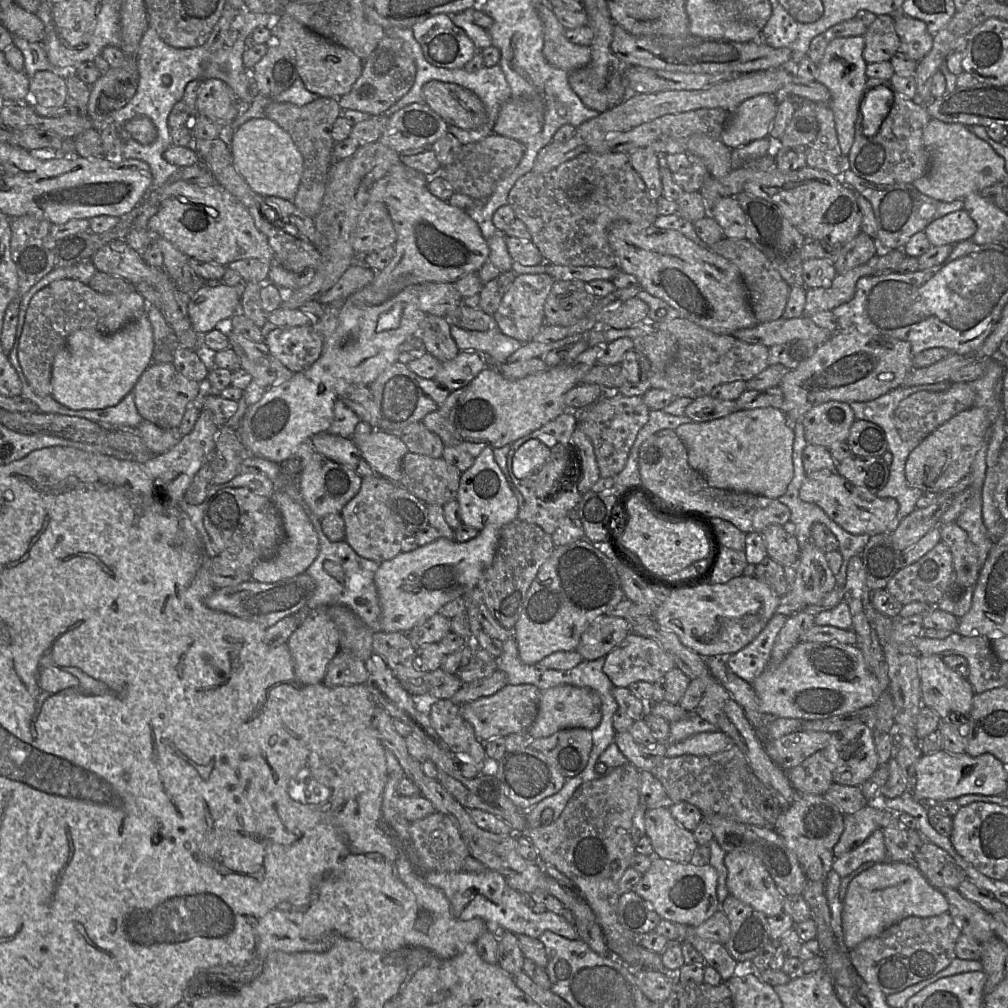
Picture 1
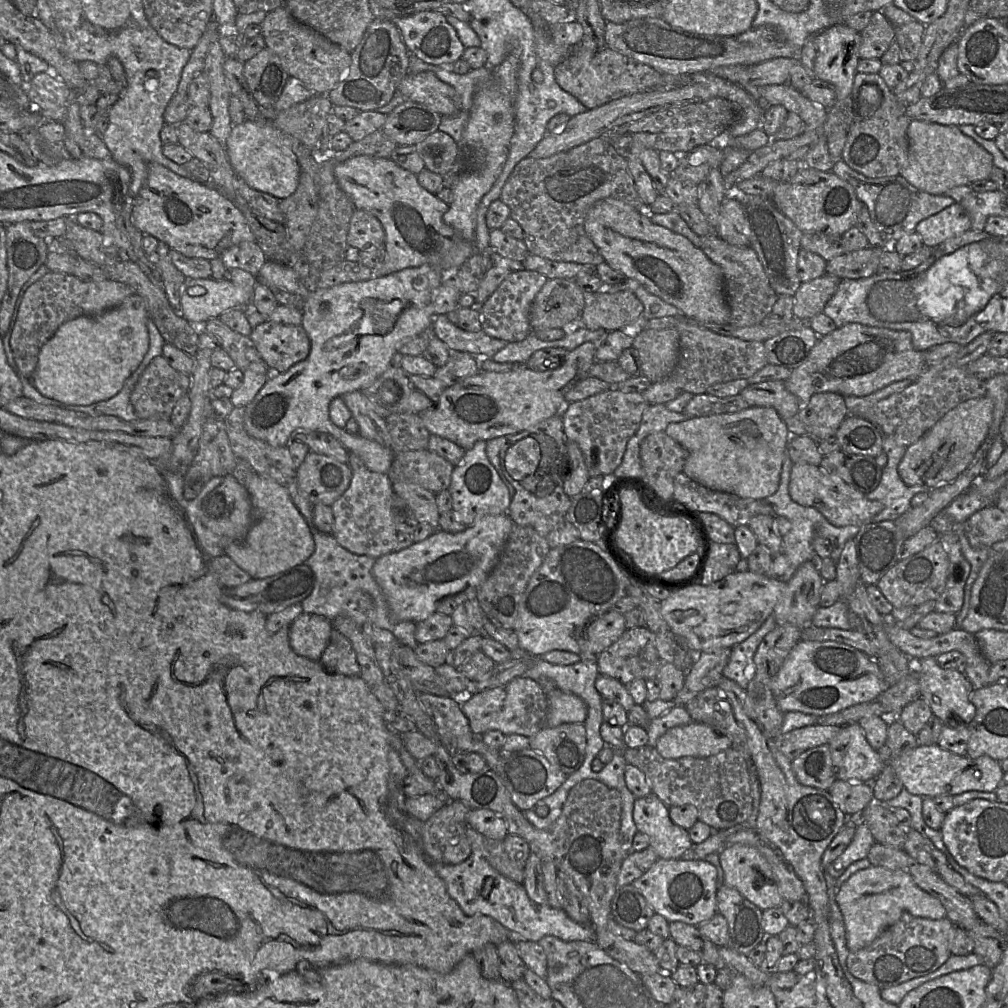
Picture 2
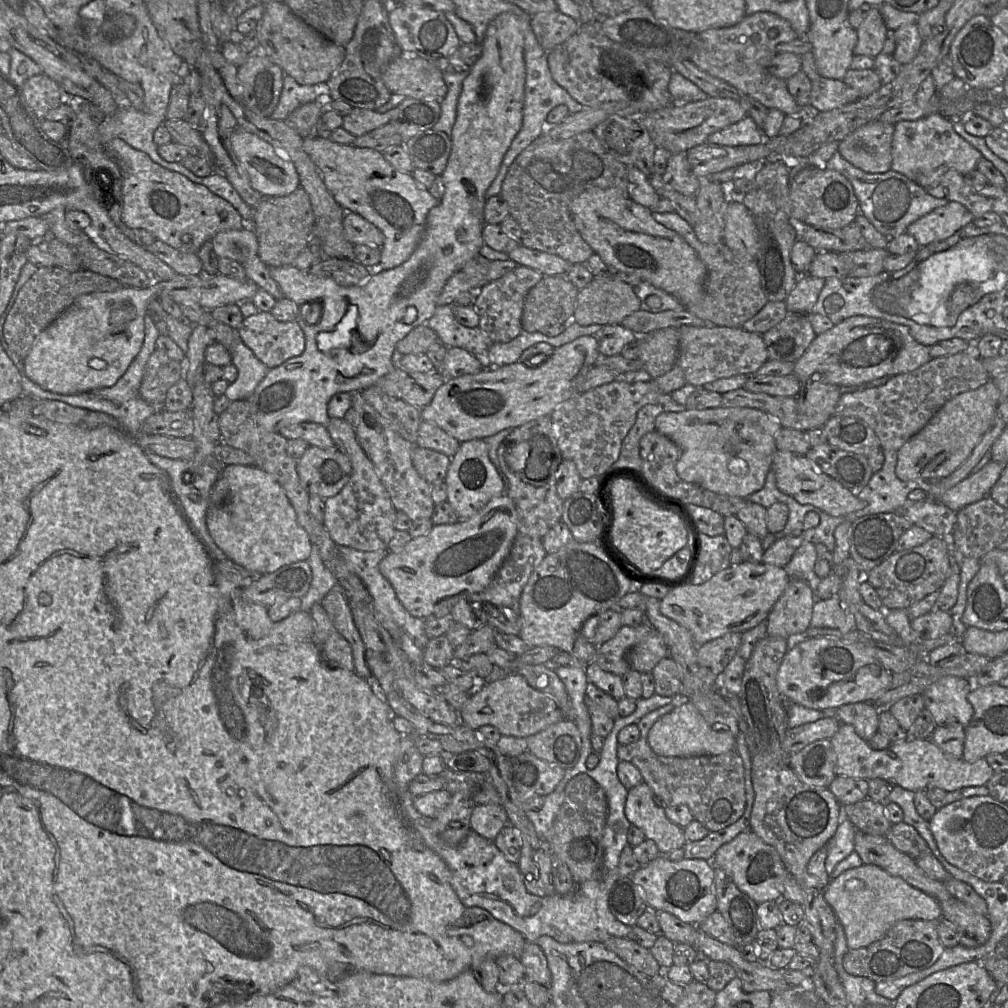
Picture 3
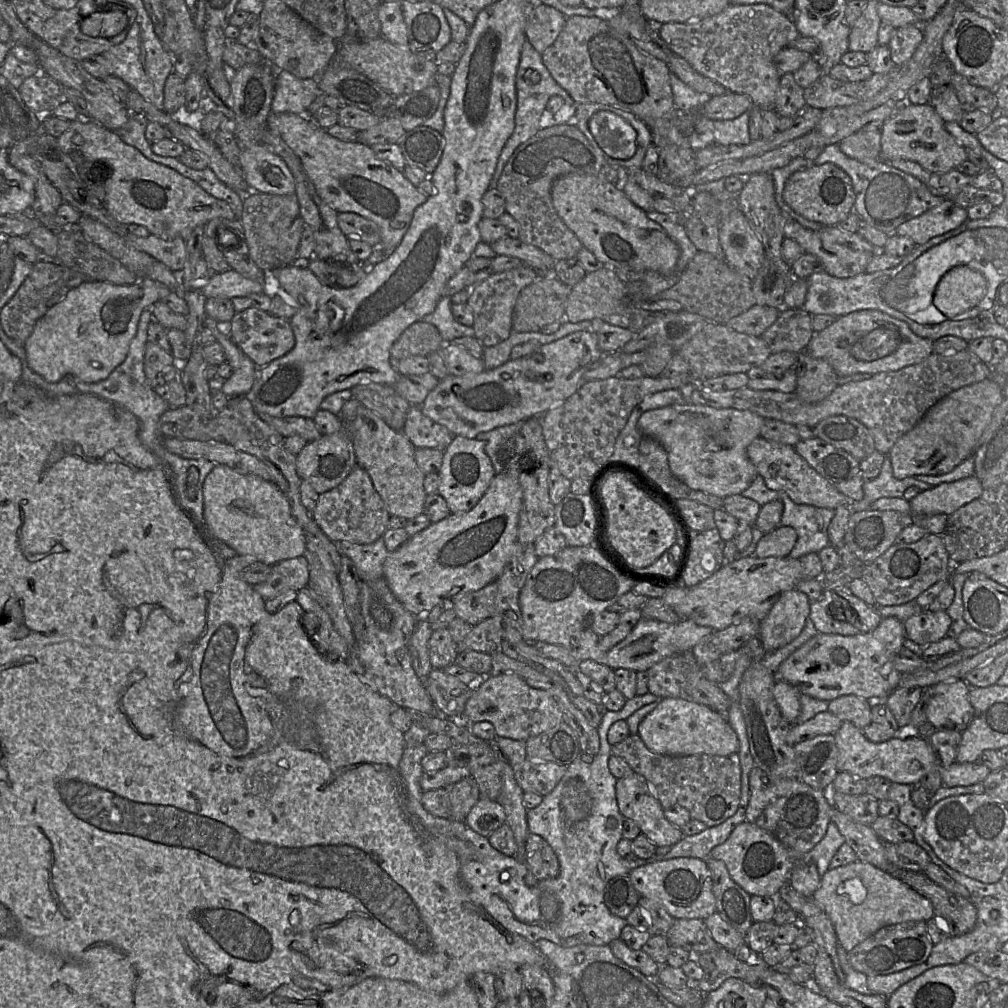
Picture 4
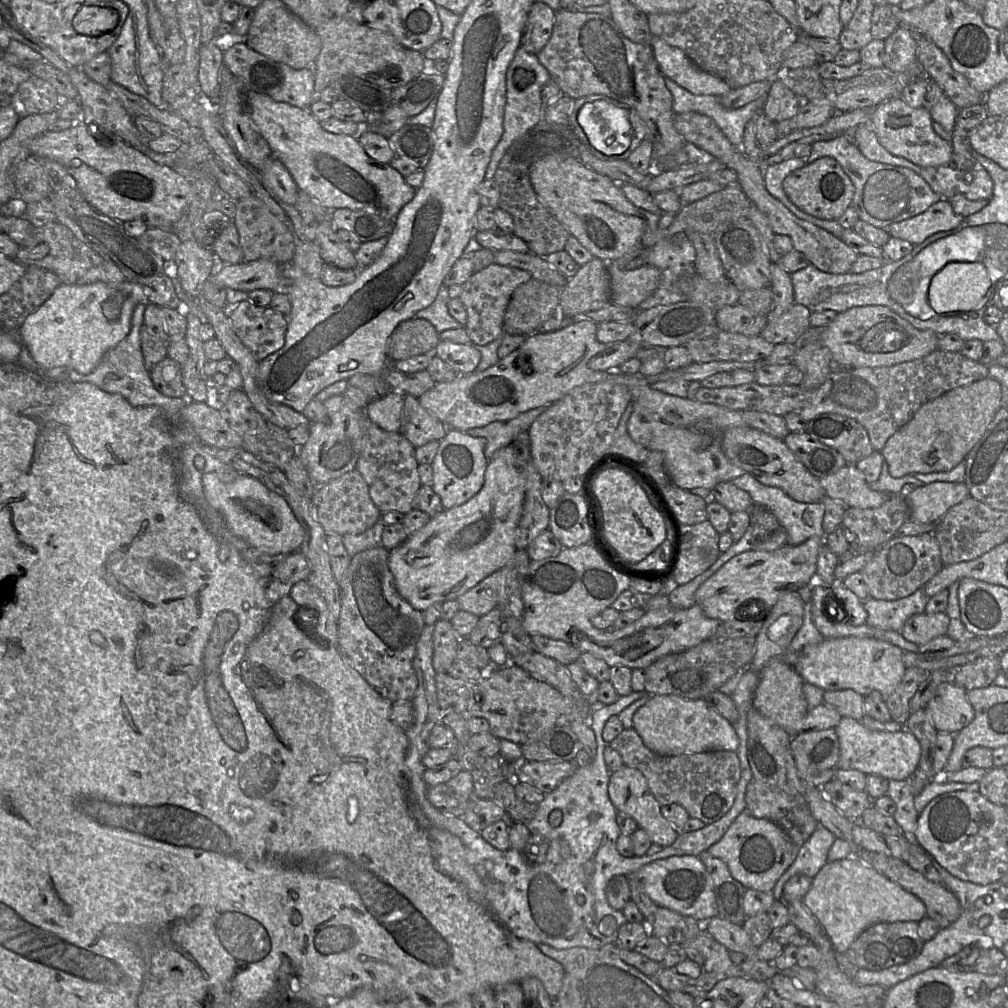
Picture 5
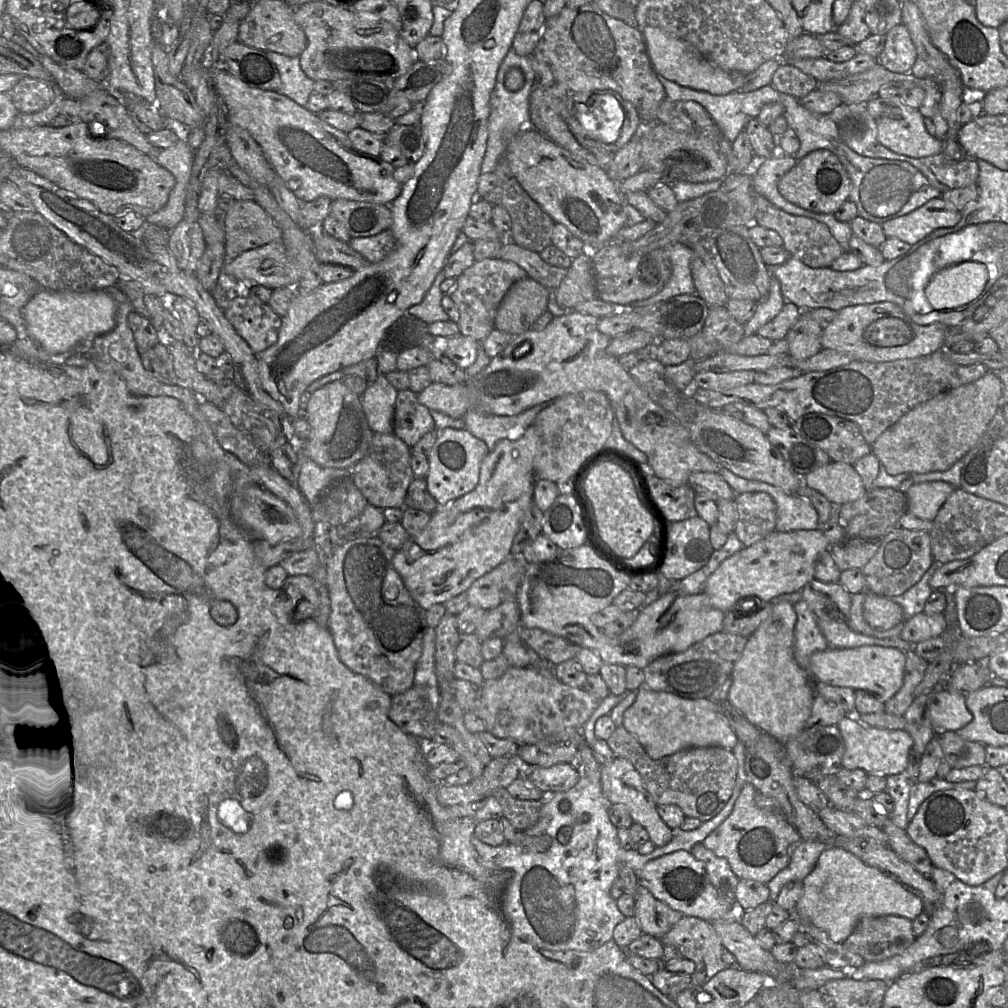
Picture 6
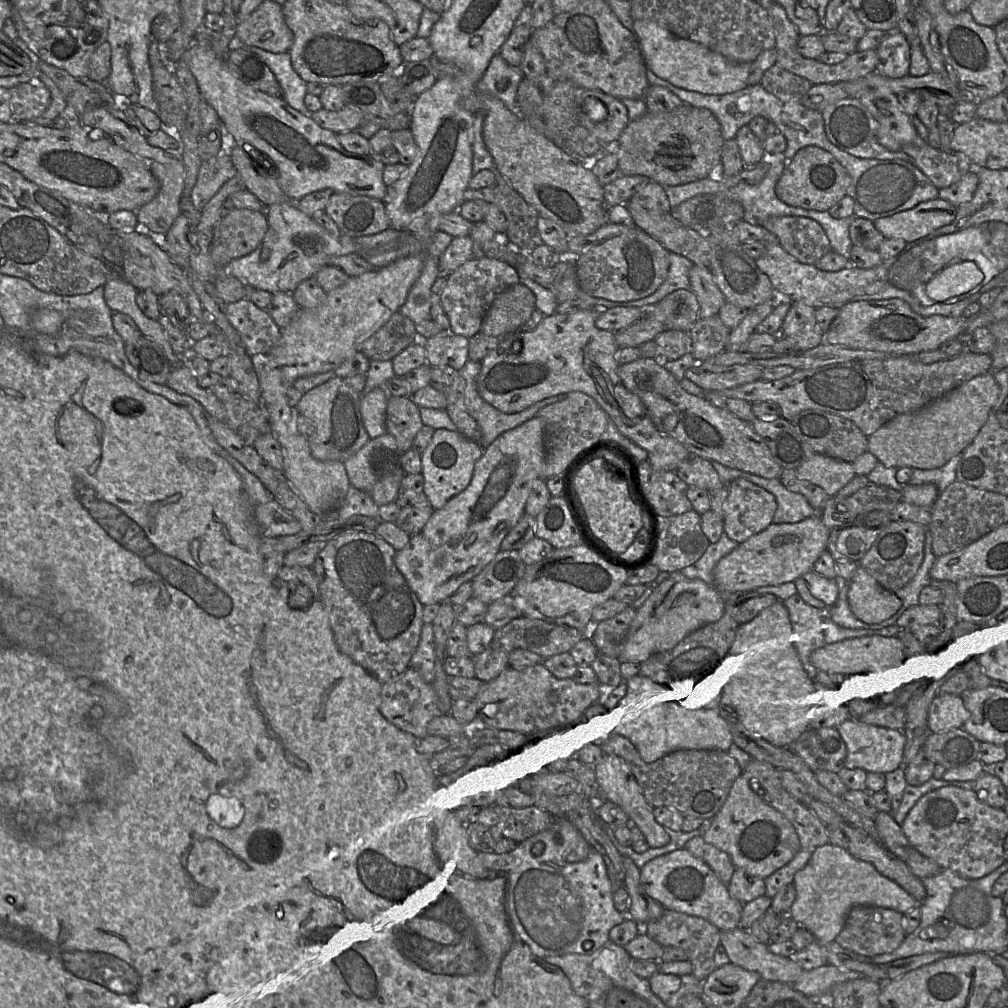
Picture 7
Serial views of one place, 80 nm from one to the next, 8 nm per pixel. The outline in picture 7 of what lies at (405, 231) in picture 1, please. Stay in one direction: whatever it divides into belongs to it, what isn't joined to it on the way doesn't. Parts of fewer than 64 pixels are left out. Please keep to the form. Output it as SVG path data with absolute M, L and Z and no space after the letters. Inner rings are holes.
M207 42L192 43L179 59L187 62L202 98L215 109L236 144L248 143L260 151L292 202L327 188L384 200L388 187L383 181L386 165L381 161L372 155L347 151L339 142L337 133L322 128L310 116L291 107L283 96L267 94L242 82Z

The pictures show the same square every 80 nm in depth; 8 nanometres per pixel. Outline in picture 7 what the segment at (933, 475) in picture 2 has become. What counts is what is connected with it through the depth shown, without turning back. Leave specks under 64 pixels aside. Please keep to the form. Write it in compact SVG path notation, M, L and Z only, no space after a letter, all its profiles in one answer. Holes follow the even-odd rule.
M993 372L976 376L924 407L900 414L882 425L867 437L868 451L885 467L940 468L973 441L999 394Z

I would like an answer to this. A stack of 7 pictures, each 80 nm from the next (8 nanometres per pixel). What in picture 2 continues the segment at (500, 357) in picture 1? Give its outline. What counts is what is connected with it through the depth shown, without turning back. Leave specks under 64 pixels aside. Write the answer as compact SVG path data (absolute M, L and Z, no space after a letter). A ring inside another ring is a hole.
M437 315L430 330L446 344L451 352L466 352L475 357L492 358L509 342L487 335L483 330L465 331L453 324L447 315Z

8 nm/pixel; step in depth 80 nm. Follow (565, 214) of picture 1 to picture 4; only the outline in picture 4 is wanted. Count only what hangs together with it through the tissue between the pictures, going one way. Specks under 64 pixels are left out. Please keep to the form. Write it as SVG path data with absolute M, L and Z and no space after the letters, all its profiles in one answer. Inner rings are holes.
M566 123L542 127L522 143L505 164L497 183L497 189L505 200L506 213L518 223L518 239L539 248L555 260L576 258L583 245L557 214L552 203L551 188L561 176L582 174L598 177L622 190L628 178L628 170L609 164L604 155L580 129Z

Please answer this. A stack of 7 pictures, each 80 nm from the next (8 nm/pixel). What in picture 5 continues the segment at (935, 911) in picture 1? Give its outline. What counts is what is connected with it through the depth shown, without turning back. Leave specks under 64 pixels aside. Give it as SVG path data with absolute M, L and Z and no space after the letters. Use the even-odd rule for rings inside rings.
M855 857L827 862L813 877L802 902L821 925L836 952L845 953L866 929L880 922L915 921L927 916L925 904L899 884Z

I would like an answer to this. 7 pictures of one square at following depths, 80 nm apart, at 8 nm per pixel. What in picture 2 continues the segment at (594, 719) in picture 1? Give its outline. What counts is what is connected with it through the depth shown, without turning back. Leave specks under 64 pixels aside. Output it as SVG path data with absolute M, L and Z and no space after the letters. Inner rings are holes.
M555 689L547 694L548 712L546 727L554 728L561 724L584 724L588 708L578 696Z

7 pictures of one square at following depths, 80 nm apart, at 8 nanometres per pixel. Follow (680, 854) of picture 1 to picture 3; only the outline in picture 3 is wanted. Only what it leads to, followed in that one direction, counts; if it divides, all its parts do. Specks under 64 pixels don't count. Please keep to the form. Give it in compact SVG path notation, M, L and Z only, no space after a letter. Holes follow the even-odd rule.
M646 783L628 790L624 813L631 825L643 831L646 839L655 842L660 854L682 849L687 842L683 828L671 822L665 814L665 806L657 799Z

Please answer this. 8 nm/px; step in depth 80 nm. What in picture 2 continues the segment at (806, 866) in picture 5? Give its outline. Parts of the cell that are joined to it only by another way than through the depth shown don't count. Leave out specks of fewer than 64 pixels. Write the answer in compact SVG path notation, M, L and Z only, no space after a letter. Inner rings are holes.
M857 823L853 840L845 851L832 861L826 868L826 872L838 878L854 862L867 858L867 855L875 843L875 840L864 823Z

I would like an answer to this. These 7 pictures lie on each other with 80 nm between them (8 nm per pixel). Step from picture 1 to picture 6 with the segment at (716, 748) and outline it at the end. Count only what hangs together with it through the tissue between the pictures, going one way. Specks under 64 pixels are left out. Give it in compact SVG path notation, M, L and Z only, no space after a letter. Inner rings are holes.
M642 686L634 703L623 714L623 727L632 734L652 759L670 756L681 750L721 747L733 750L739 742L718 703L711 699L685 699Z

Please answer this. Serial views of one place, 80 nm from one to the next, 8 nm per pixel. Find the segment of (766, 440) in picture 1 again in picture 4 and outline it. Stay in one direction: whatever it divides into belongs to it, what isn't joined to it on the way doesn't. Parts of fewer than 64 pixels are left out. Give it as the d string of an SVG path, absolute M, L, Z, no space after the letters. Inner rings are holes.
M685 402L646 411L639 417L637 426L643 437L650 437L665 448L670 470L679 481L693 490L725 498L742 494L758 475L747 455L747 448L754 439L761 436L764 423L764 417L748 410L715 408Z

